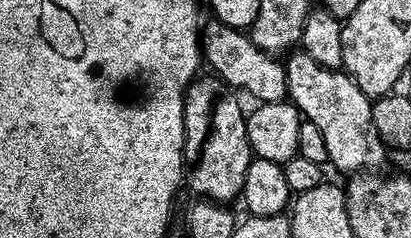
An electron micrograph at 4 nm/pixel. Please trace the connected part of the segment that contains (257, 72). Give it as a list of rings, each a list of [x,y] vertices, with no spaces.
[[[209,20],[202,29],[202,57],[213,74],[233,90],[245,89],[257,102],[282,101],[287,98],[286,71],[283,64],[265,49],[259,49],[247,32]]]

